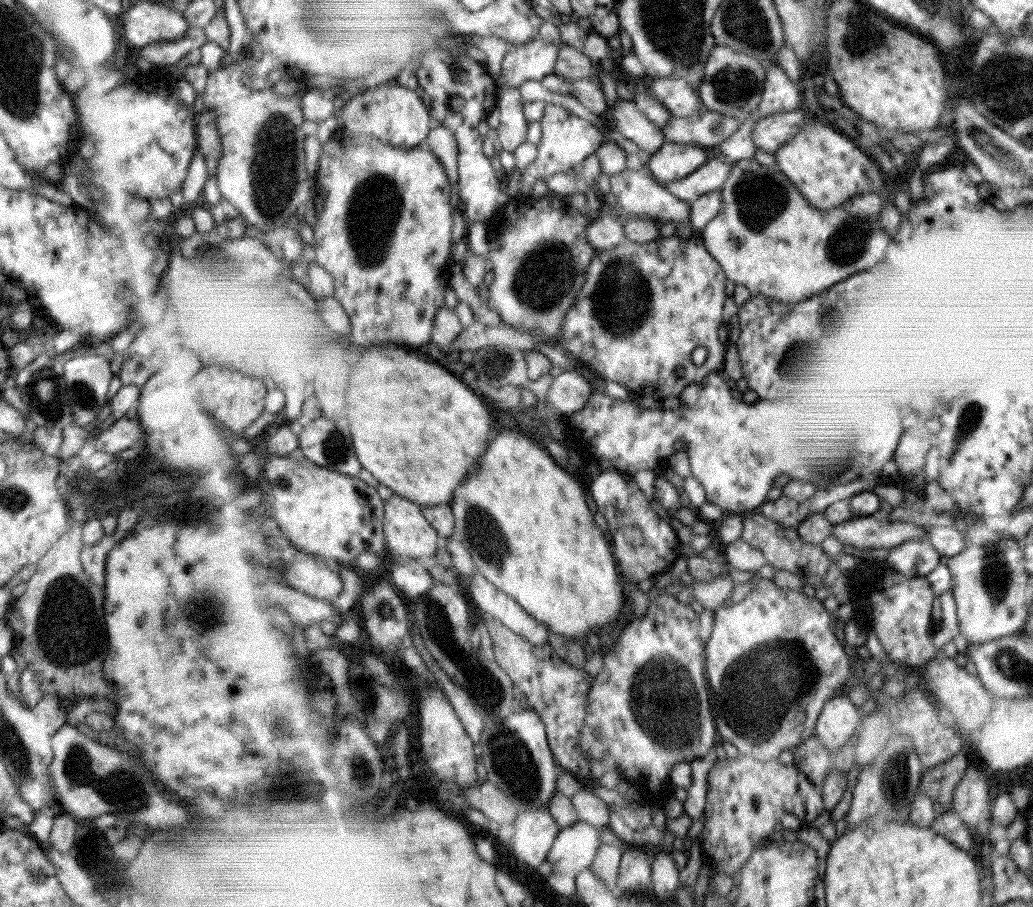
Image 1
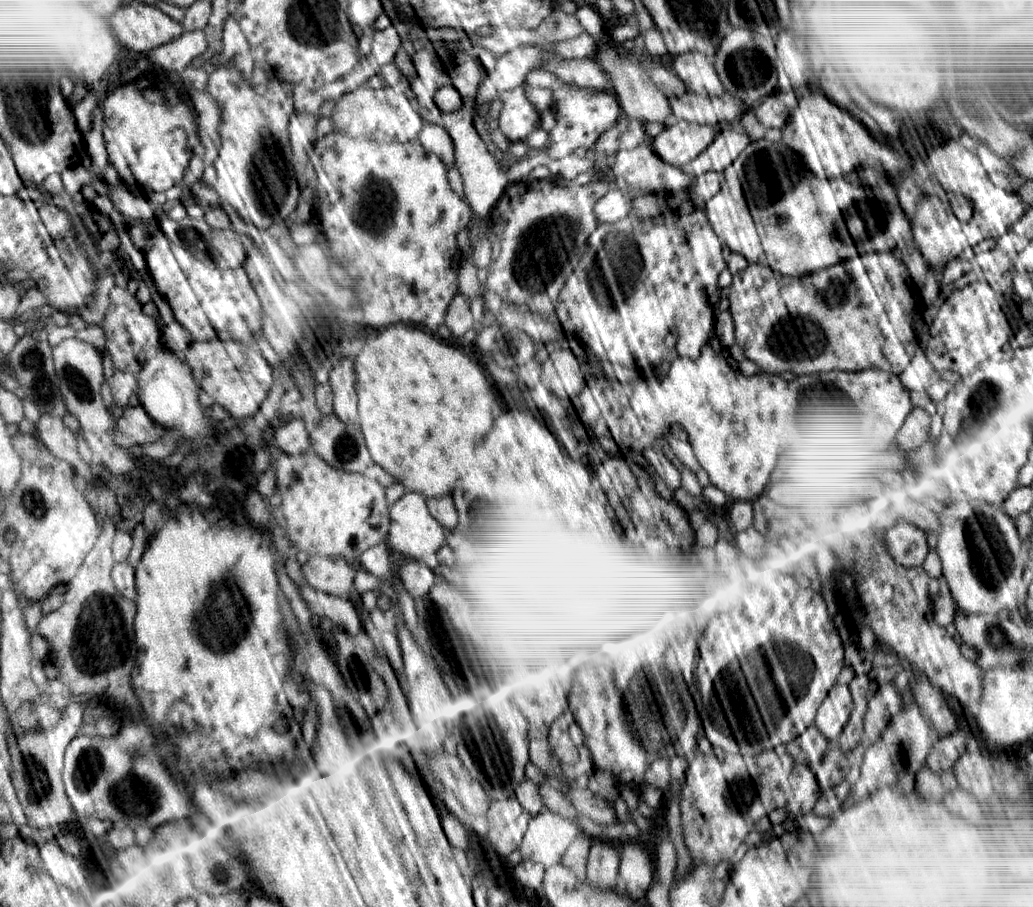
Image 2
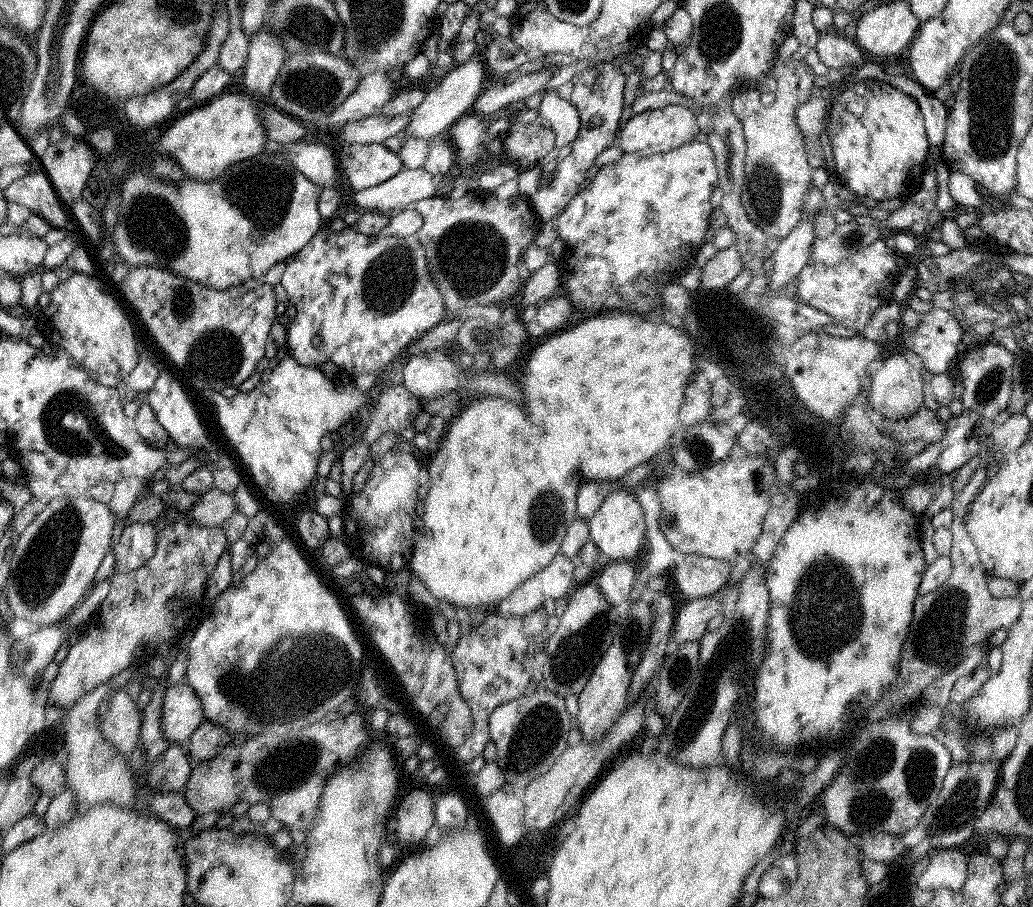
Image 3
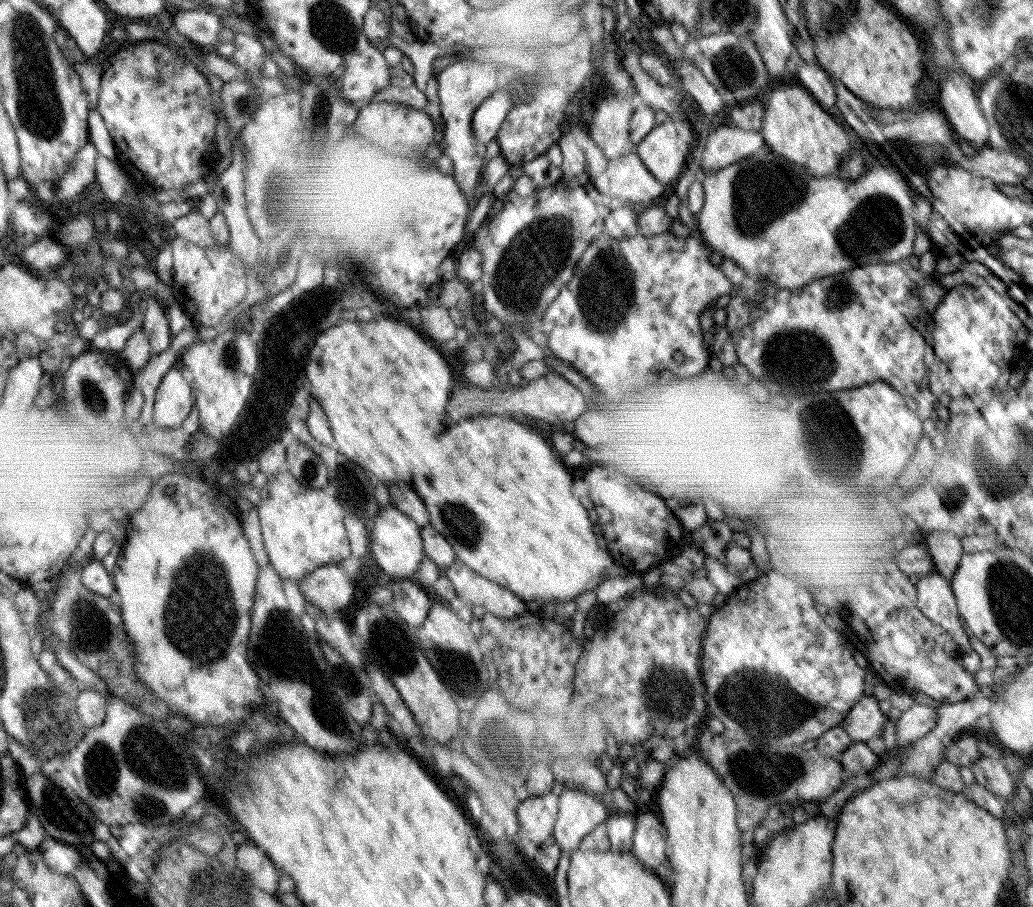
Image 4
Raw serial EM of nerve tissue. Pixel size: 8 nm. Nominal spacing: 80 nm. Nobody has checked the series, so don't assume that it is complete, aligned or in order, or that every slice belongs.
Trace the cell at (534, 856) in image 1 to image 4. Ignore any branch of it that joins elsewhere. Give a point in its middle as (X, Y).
(535, 818)

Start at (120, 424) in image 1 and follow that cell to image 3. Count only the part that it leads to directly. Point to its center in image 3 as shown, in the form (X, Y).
(924, 426)

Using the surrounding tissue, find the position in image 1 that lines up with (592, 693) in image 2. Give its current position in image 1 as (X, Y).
(607, 690)

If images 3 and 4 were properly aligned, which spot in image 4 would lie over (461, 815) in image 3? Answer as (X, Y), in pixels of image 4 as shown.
(609, 848)

